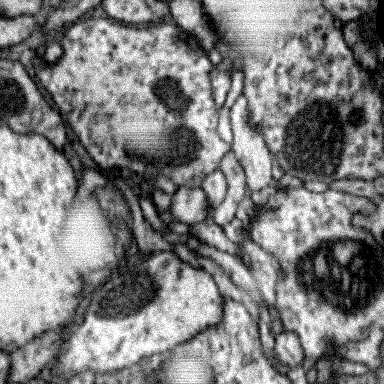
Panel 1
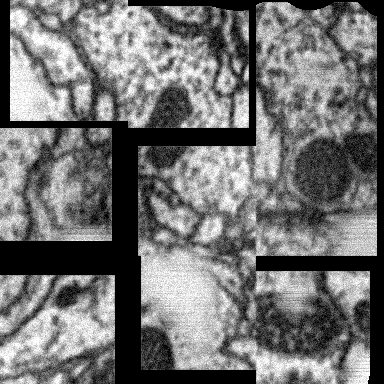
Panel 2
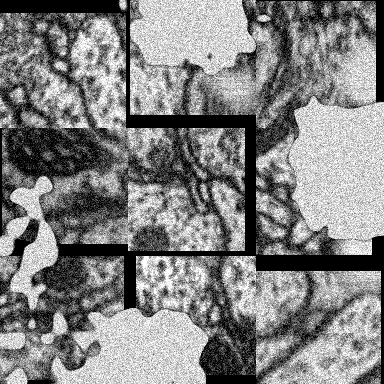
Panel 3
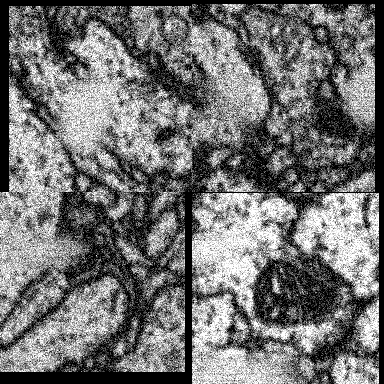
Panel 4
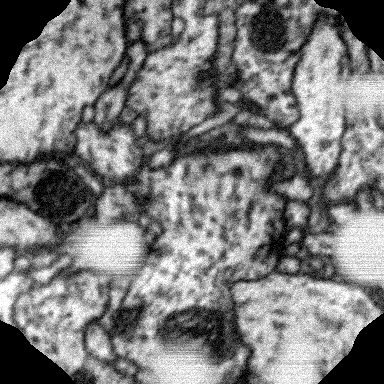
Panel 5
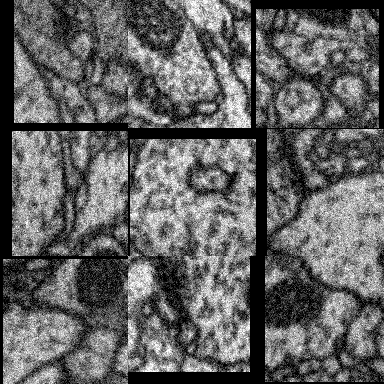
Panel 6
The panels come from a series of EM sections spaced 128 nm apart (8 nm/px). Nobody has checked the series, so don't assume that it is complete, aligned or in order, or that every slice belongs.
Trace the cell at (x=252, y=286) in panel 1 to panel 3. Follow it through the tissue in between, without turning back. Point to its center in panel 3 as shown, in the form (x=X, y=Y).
(x=272, y=231)

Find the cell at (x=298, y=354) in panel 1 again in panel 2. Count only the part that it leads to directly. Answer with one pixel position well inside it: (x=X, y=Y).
(x=251, y=349)

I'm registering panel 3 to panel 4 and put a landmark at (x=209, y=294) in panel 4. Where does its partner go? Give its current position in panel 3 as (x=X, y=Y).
(x=333, y=27)

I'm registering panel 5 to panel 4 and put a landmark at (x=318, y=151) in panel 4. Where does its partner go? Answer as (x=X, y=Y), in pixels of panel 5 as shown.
(x=328, y=249)

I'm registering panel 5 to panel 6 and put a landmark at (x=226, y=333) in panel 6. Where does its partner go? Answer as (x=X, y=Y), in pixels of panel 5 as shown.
(x=126, y=332)

